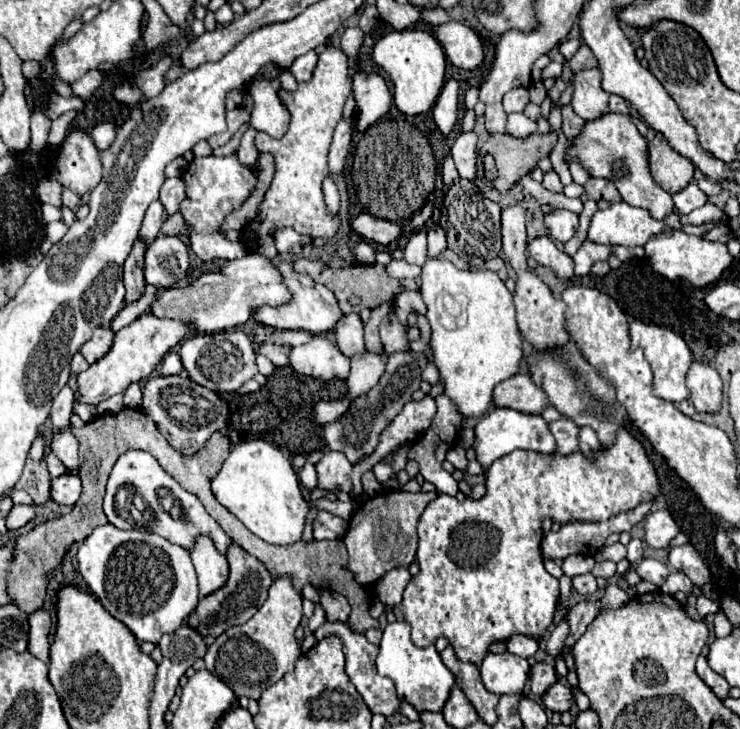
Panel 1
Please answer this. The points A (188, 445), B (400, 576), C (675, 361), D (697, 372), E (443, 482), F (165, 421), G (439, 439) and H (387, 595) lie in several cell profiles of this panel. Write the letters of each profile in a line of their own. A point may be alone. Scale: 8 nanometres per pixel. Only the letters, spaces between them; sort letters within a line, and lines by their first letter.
A F
B H
C
D
E G

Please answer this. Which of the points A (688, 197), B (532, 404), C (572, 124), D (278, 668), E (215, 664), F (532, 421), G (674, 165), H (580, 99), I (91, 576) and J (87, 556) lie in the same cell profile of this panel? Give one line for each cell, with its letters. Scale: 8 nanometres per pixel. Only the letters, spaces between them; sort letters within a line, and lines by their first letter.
A
B
C
D E
F
G
H
I J

